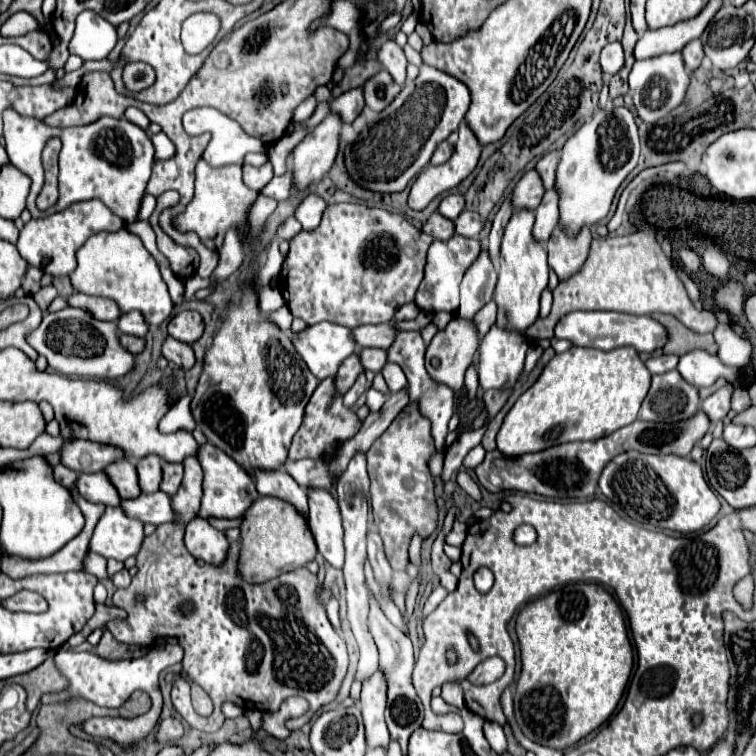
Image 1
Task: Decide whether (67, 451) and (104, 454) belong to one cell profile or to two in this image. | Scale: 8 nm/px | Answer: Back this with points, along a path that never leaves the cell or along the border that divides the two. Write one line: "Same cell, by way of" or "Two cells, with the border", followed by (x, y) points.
Same cell, by way of (85, 446)

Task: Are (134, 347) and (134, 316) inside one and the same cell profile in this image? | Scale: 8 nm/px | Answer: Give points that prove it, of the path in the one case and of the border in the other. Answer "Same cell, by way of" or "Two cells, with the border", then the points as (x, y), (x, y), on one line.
Two cells, with the border (119, 332), (144, 338)

